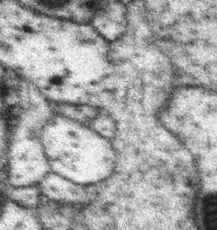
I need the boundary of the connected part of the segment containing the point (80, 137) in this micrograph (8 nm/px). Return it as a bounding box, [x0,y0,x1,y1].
[40,113,115,186]

